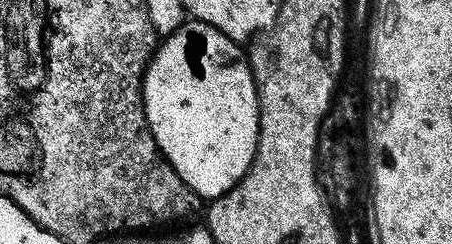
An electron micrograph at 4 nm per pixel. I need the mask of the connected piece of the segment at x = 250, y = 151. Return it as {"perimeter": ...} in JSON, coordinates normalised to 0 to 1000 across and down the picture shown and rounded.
{"perimeter":[[[434,82],[412,86],[385,131],[372,143],[350,184],[338,213],[338,238],[330,254],[327,279],[321,283],[321,316],[312,328],[312,389],[321,414],[321,471],[325,475],[325,508],[334,525],[334,541],[343,557],[343,574],[352,590],[352,607],[361,623],[361,639],[387,689],[387,705],[396,705],[396,721],[427,783],[438,816],[469,820],[493,803],[511,770],[520,770],[520,754],[529,754],[529,738],[551,701],[551,676],[560,664],[560,643],[569,619],[569,561],[573,557],[573,475],[577,447],[569,422],[569,352],[560,336],[560,299],[551,291],[551,262],[544,225],[538,217],[535,193],[522,172],[513,172],[502,148],[493,148],[493,131],[485,131],[485,115],[467,115],[458,98]]]}

